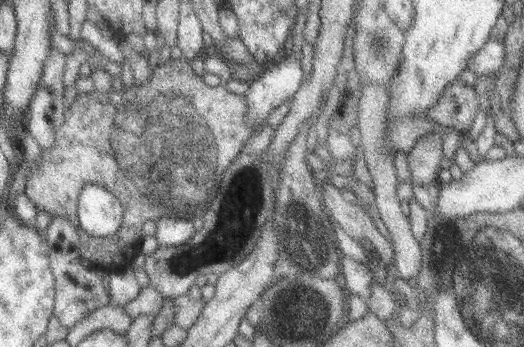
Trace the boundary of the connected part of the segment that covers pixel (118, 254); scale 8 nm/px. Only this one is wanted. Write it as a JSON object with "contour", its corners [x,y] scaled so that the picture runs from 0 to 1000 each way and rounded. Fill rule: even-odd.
{"contour":[[[323,170],[311,187],[294,193],[271,239],[254,239],[231,259],[191,268],[183,259],[149,268],[137,300],[124,311],[118,357],[103,378],[90,429],[78,427],[74,484],[61,484],[50,507],[42,559],[57,576],[71,608],[95,625],[124,631],[149,663],[145,597],[149,559],[160,530],[181,533],[212,553],[233,597],[233,640],[218,677],[177,692],[158,671],[149,677],[151,735],[170,758],[218,775],[246,772],[252,744],[265,726],[271,651],[279,637],[302,637],[313,622],[336,622],[366,634],[384,625],[420,527],[420,504],[447,458],[471,403],[489,386],[468,354],[469,291],[466,274],[431,262],[426,242],[393,245],[374,219],[351,170]],[[240,375],[240,450],[216,450],[218,392],[210,378]]]}

